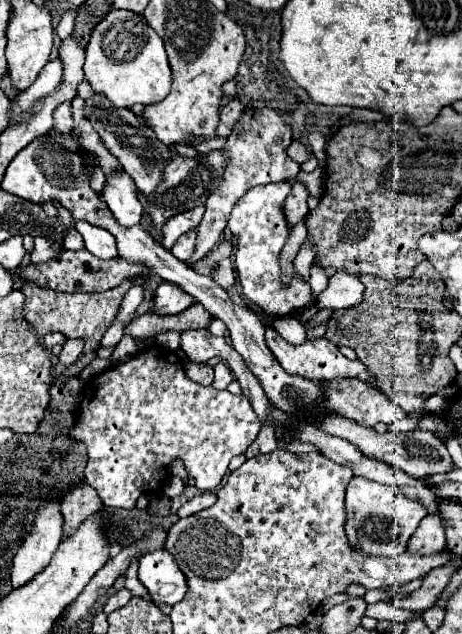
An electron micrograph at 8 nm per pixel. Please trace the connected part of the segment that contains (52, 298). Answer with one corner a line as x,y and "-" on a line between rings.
32,281
24,283
24,287
22,287
22,293
26,297
24,299
24,319
36,329
38,335
62,333
68,339
84,339
84,343
86,343
78,361
60,375
62,381
76,377
96,357
102,335
114,321
114,317
118,313
118,305
120,305
122,297
126,295
126,291
130,289
130,285
132,285
130,281
124,281
108,293
60,293
60,291
44,289

